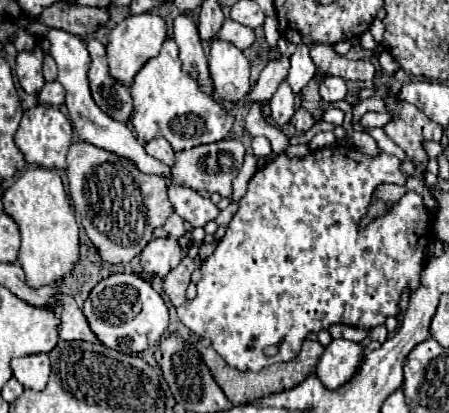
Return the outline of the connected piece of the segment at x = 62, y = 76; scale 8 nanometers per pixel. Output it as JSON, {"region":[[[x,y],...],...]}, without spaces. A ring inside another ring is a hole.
{"region":[[[52,28],[48,32],[48,40],[50,40],[50,54],[52,58],[56,60],[58,64],[58,82],[64,86],[66,90],[66,108],[68,108],[68,114],[70,114],[70,120],[72,120],[72,126],[74,126],[74,132],[84,140],[84,142],[90,142],[98,148],[104,148],[108,152],[114,152],[122,158],[128,158],[136,164],[136,168],[144,174],[156,174],[156,176],[164,176],[168,178],[170,176],[170,168],[162,162],[158,162],[156,158],[148,156],[144,146],[136,140],[136,136],[132,134],[132,130],[122,124],[122,122],[116,122],[112,120],[106,112],[102,112],[96,102],[92,100],[90,96],[90,86],[88,86],[88,64],[90,64],[90,56],[88,56],[88,50],[86,50],[86,44],[80,36],[74,36],[70,32],[64,32],[64,30],[56,30]]]}

